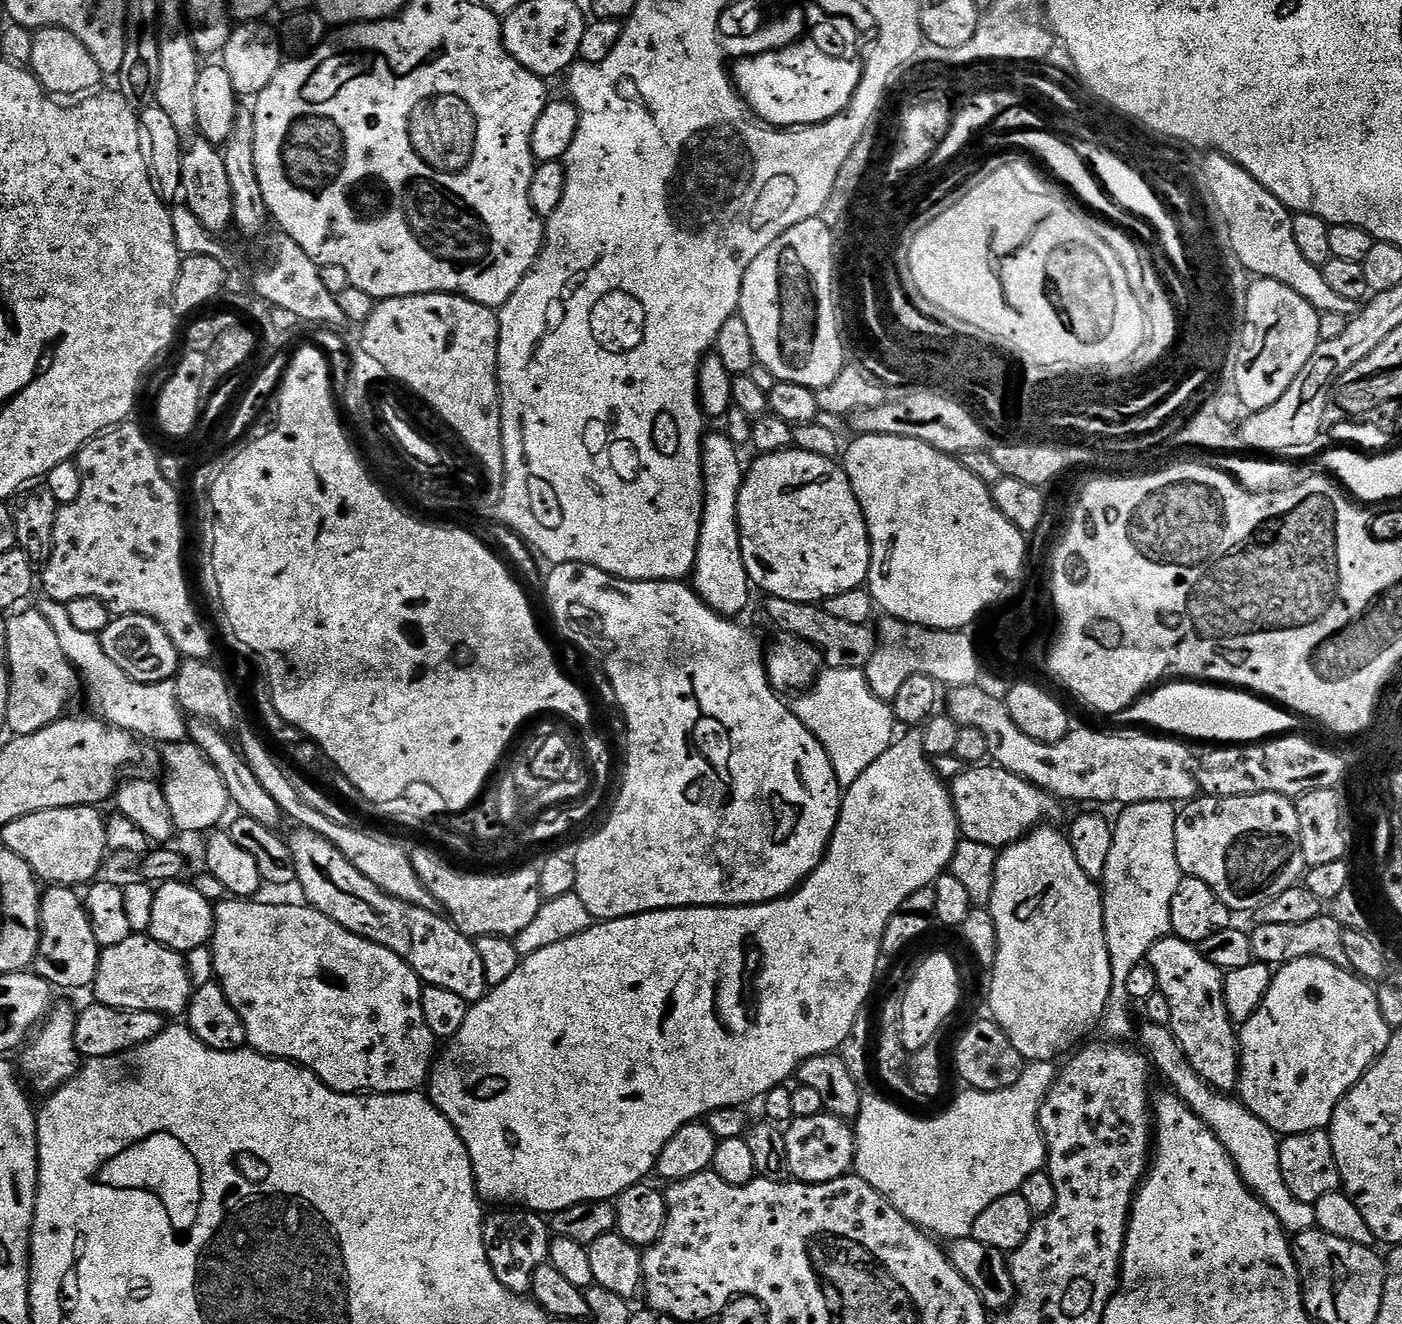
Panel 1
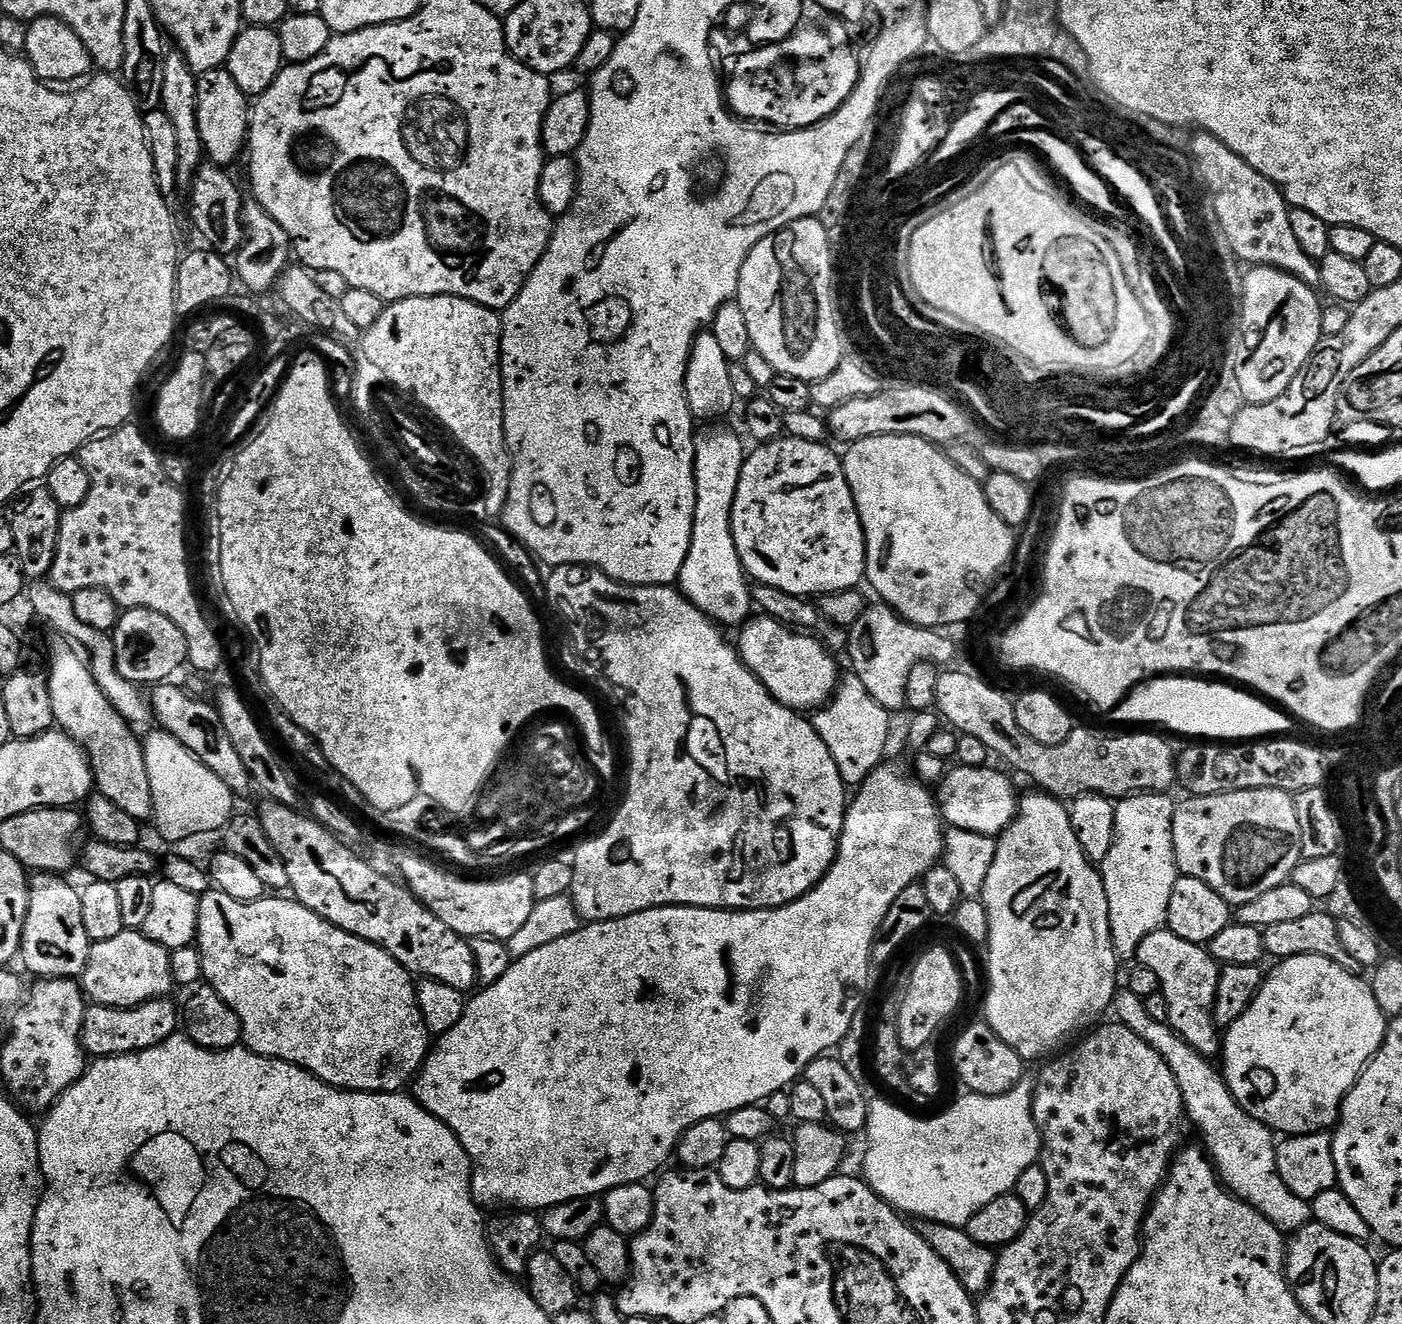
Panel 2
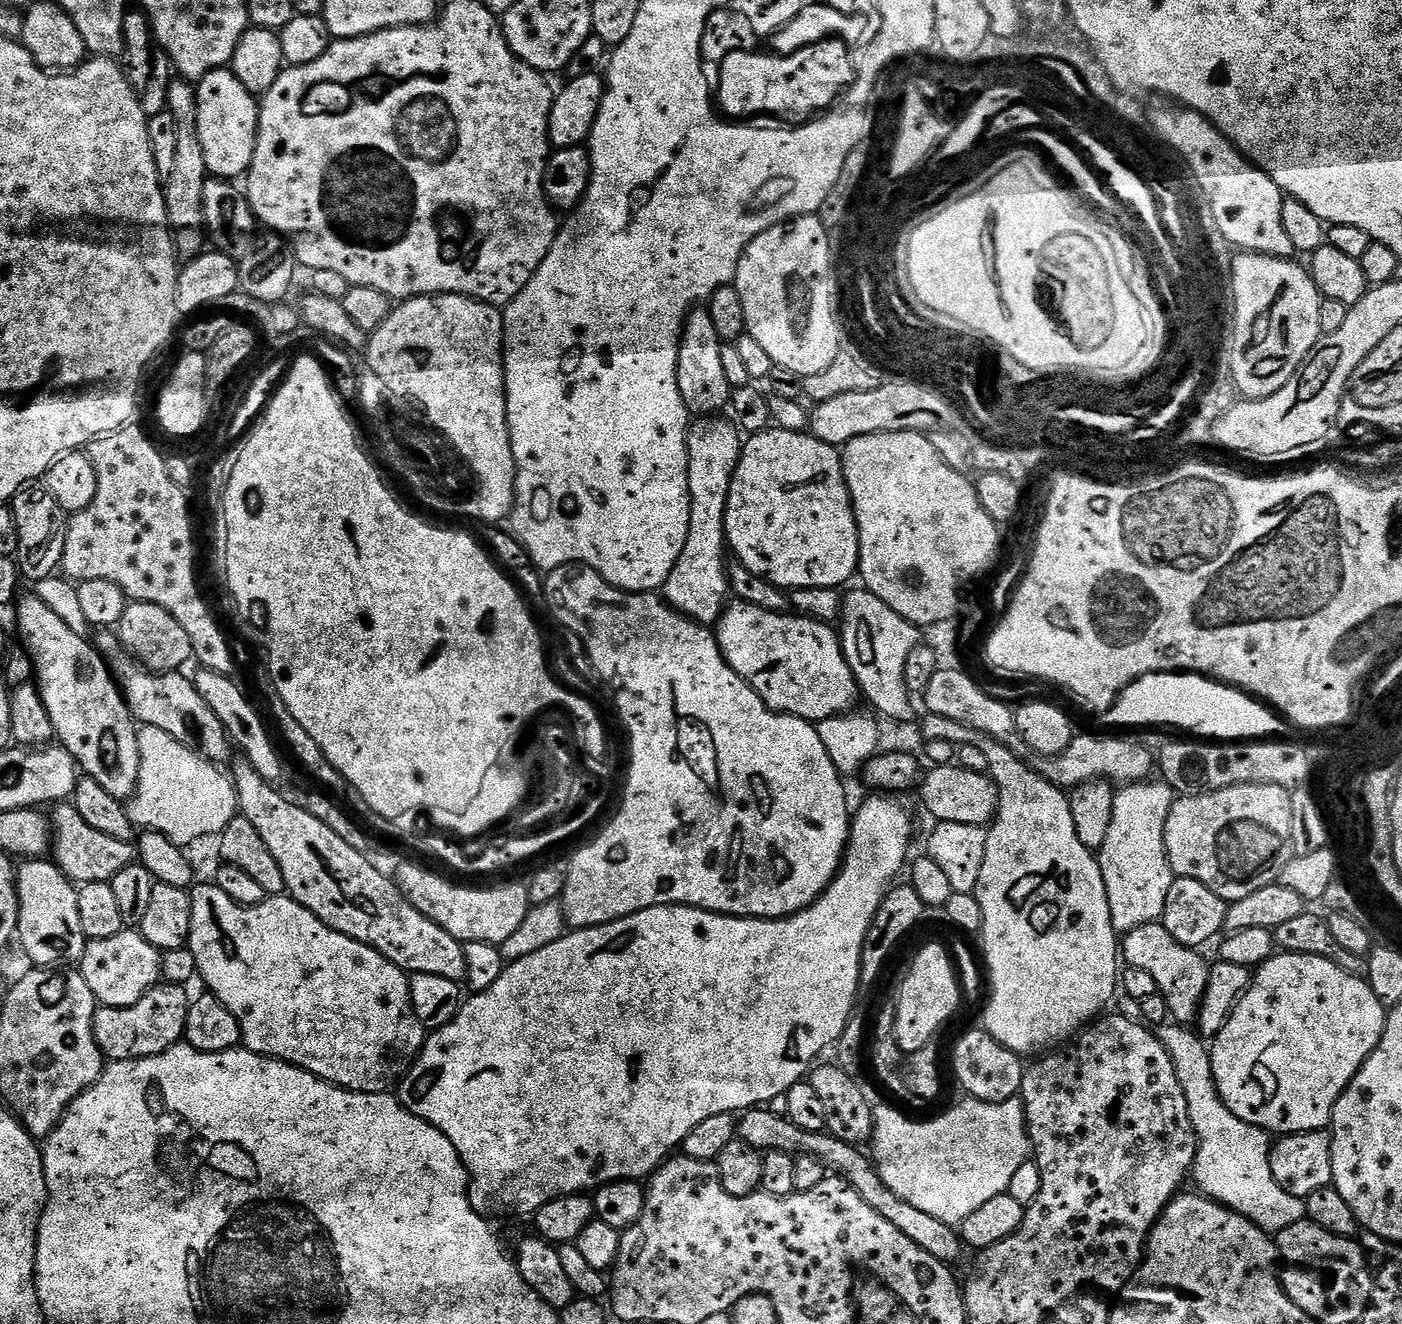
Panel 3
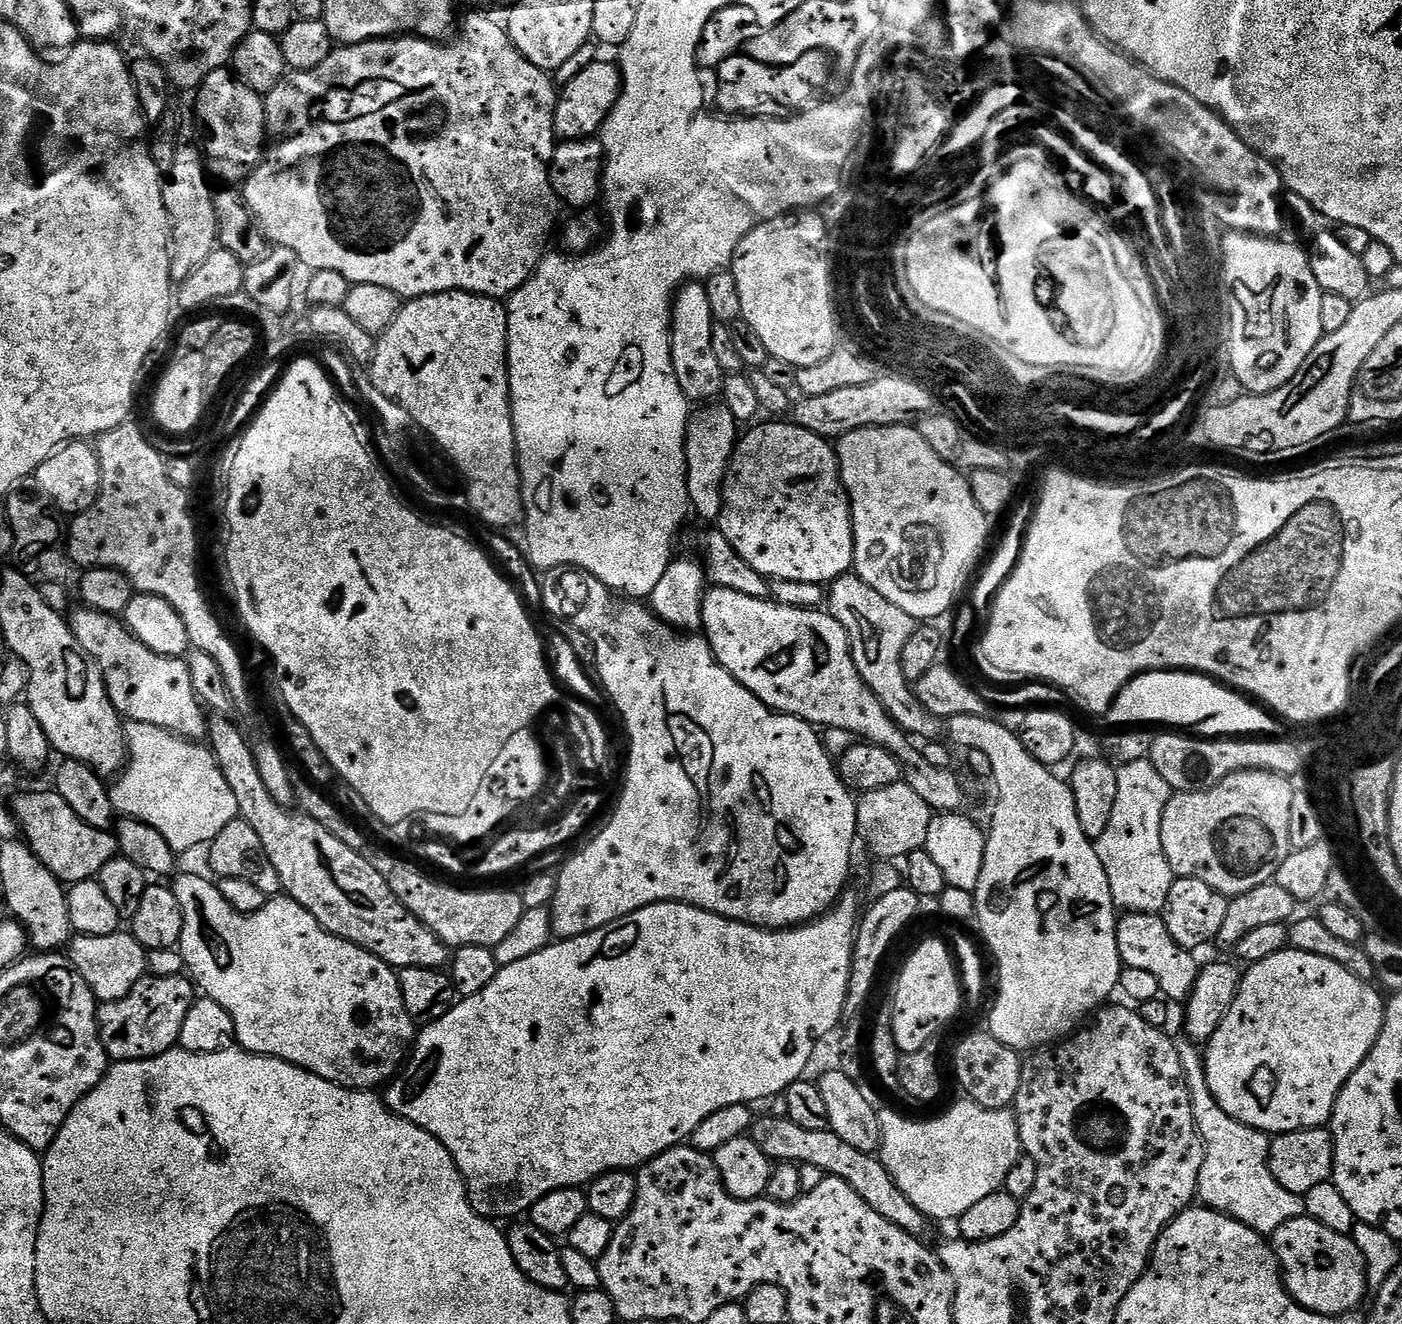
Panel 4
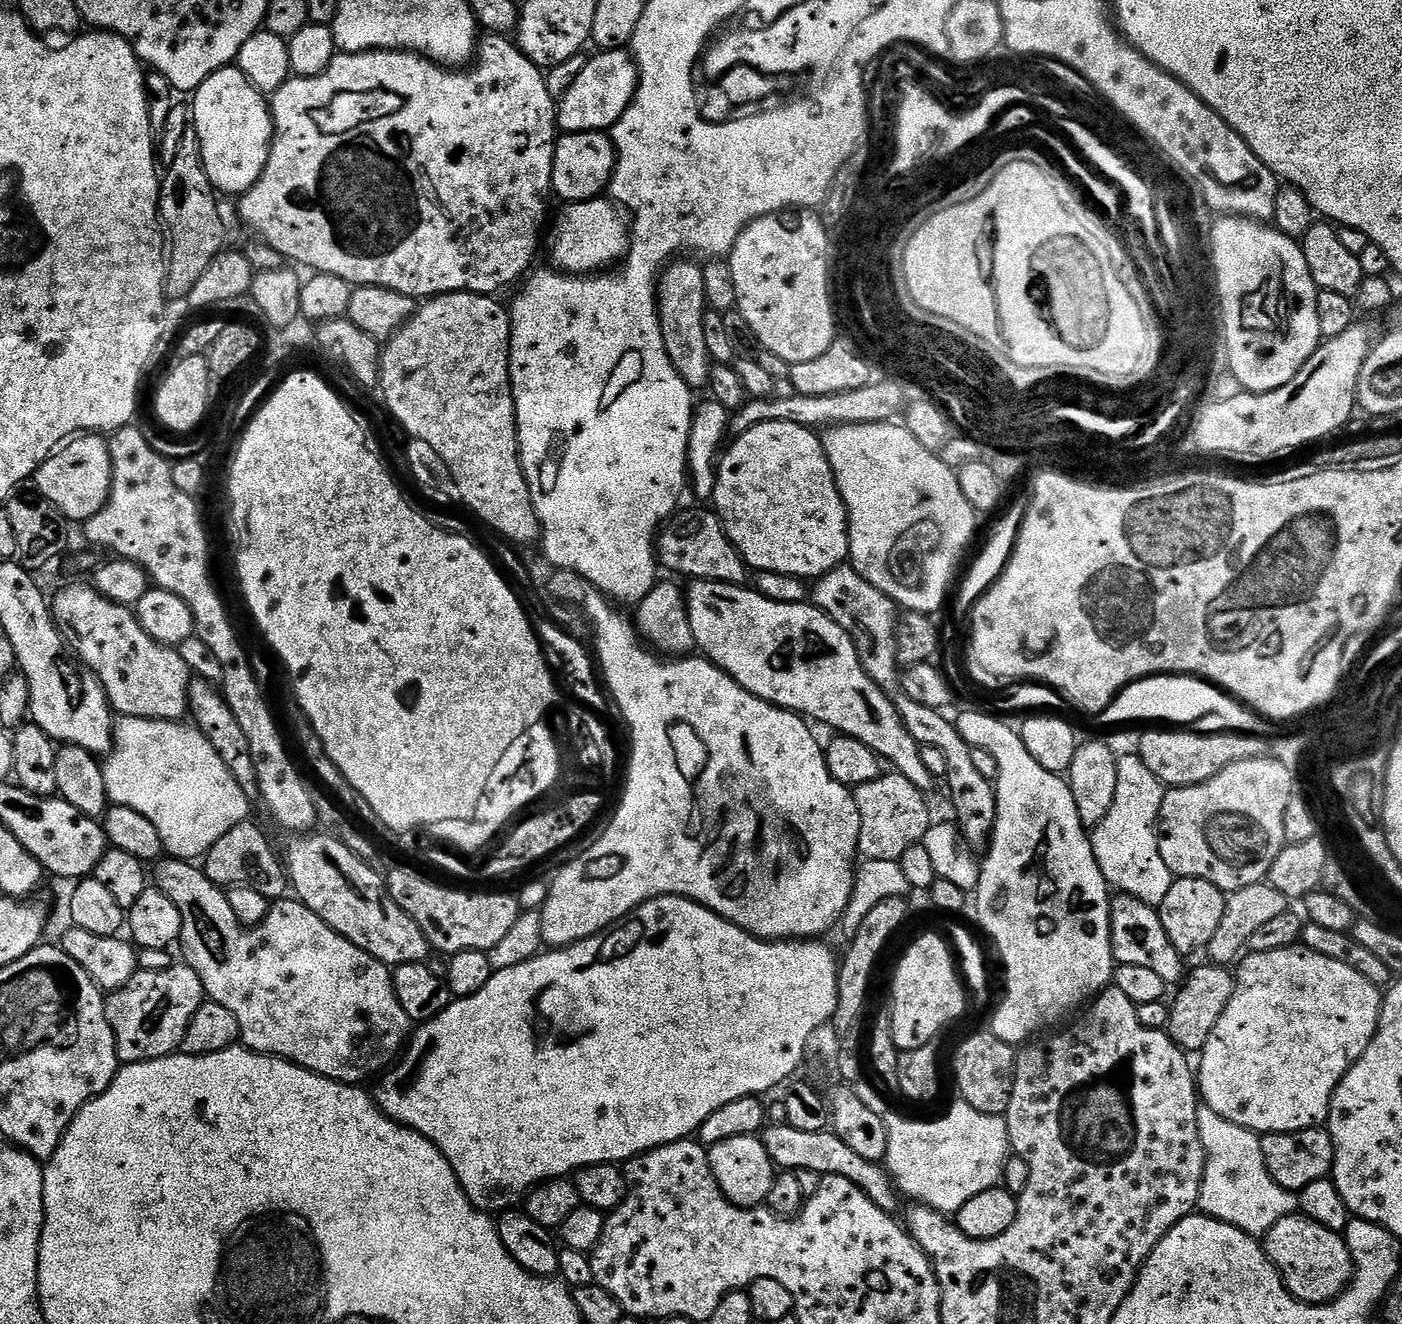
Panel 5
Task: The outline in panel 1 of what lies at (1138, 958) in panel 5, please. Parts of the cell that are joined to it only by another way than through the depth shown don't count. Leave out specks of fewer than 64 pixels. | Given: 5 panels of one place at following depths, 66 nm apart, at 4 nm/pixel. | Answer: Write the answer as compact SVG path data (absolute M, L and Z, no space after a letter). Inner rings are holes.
M1174 934L1154 944L1146 963L1158 978L1158 992L1169 1003L1170 1029L1192 1069L1217 1092L1235 1093L1240 1083L1240 1038L1226 1010L1225 973L1206 962L1197 945L1187 944Z

